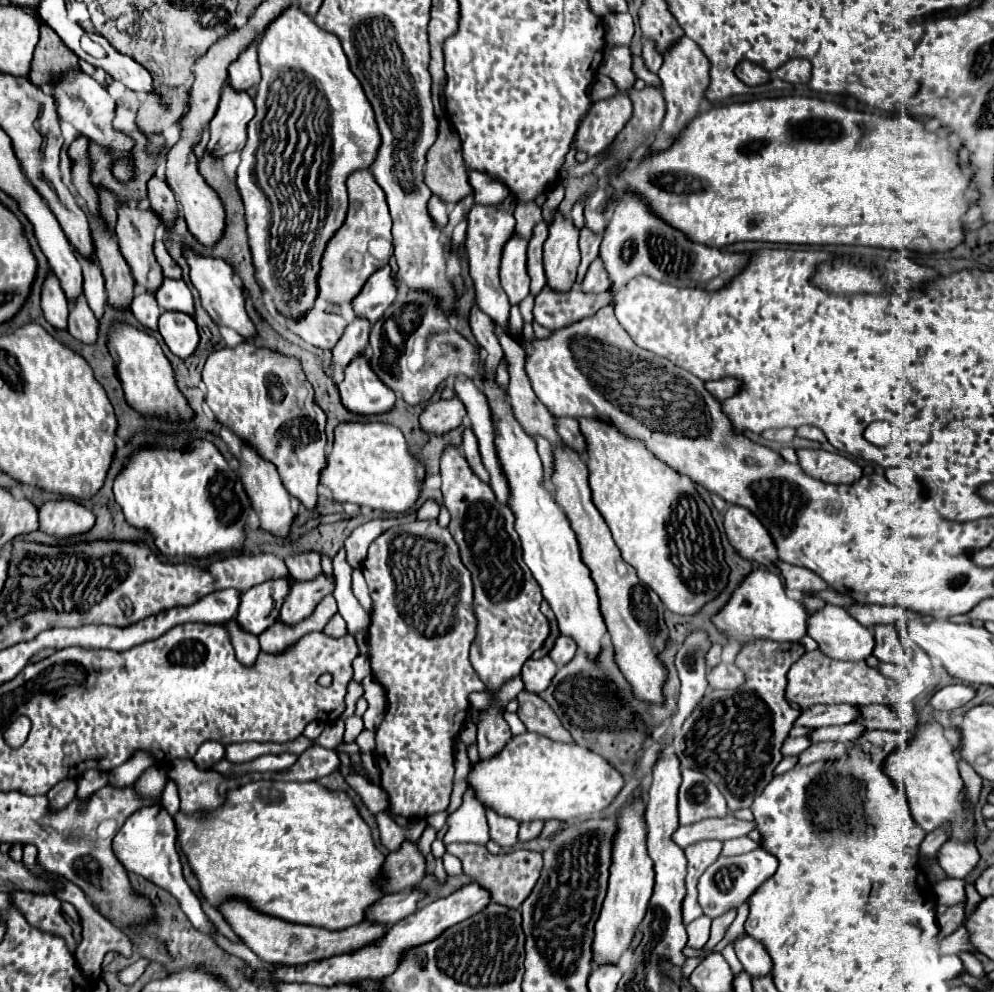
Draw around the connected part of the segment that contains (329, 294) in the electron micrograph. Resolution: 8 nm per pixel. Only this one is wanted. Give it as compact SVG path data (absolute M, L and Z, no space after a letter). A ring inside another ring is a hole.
M363 169L363 171L351 173L349 179L347 179L347 191L349 191L349 213L347 213L347 219L345 219L345 225L329 241L325 255L323 255L323 261L321 261L319 299L329 299L331 303L339 303L339 293L349 293L349 285L355 283L355 281L351 281L351 277L353 277L351 269L355 269L353 273L361 273L361 275L369 277L377 269L385 267L392 255L392 250L390 252L388 250L388 247L393 245L391 216L387 205L385 205L385 195L383 195L381 187L375 183L371 171ZM374 252L380 252L380 254L389 252L389 255L387 258L382 258L374 255Z

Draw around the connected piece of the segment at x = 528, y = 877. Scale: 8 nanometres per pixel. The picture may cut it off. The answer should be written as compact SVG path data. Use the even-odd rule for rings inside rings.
M451 843L447 845L447 853L455 855L463 863L463 873L471 877L477 885L487 889L491 893L491 901L497 901L501 905L509 905L513 909L519 909L521 903L529 897L533 891L541 867L543 857L537 851L513 851L507 855L491 855L485 847L473 845L473 843Z

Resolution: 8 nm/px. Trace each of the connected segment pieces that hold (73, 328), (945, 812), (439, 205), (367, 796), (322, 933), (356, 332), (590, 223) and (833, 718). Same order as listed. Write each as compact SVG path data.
M79 297L77 305L73 305L69 311L69 333L87 345L95 343L99 337L99 321L89 309L85 297Z
M937 721L917 725L917 729L913 731L913 741L909 741L905 749L893 751L885 759L883 771L895 783L895 787L907 795L911 815L925 833L931 833L933 829L943 825L951 825L951 839L965 839L969 835L975 835L971 815L963 813L963 781L957 771L953 745L947 741L943 727Z
M431 197L429 201L429 215L433 217L433 221L437 223L437 227L445 227L447 225L447 207L439 197Z
M349 774L345 775L345 781L351 785L351 789L363 799L363 803L369 807L371 813L379 813L387 809L387 795L381 787L373 785L367 777L363 775Z
M227 901L221 905L221 913L231 925L231 929L239 935L239 939L245 941L245 945L261 959L267 963L285 963L285 965L301 965L301 963L311 963L319 961L325 957L333 957L339 953L351 953L375 939L379 939L385 933L383 925L375 923L359 923L341 931L327 931L319 927L309 927L309 925L291 925L287 921L267 917L263 913L253 911L249 905L243 901Z
M353 319L343 337L339 339L339 343L333 347L333 359L331 359L331 365L339 365L341 369L345 369L349 365L349 361L357 359L365 347L367 347L367 341L369 341L369 321L367 319Z
M585 205L585 225L589 227L589 231L593 231L593 233L603 233L603 229L605 229L605 219L603 219L603 211L605 211L605 205L601 205L599 207L599 211L591 211L589 209L589 205Z
M813 705L813 709L801 711L795 725L817 729L825 725L851 723L855 717L859 717L859 709L855 705Z

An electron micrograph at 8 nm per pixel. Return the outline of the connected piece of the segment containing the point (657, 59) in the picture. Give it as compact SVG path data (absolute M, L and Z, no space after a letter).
M643 39L643 59L645 59L647 69L651 73L657 73L659 67L661 67L661 63L663 63L663 55L655 49L653 41L649 41L649 39Z

